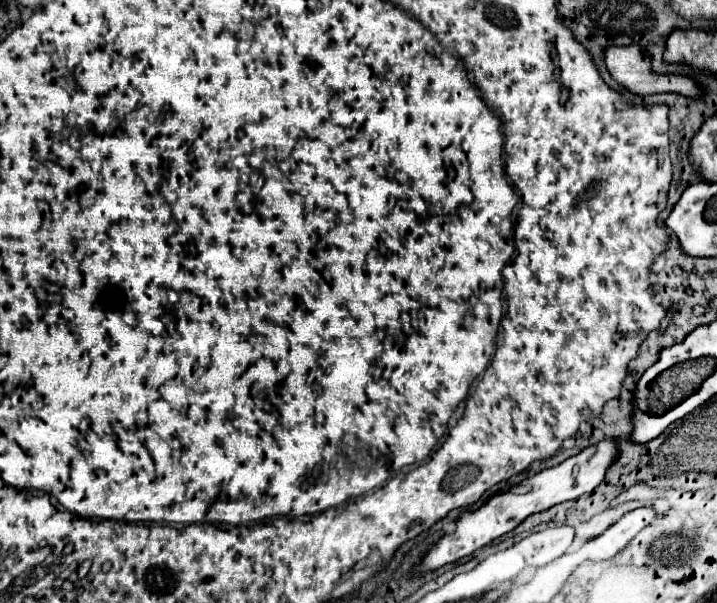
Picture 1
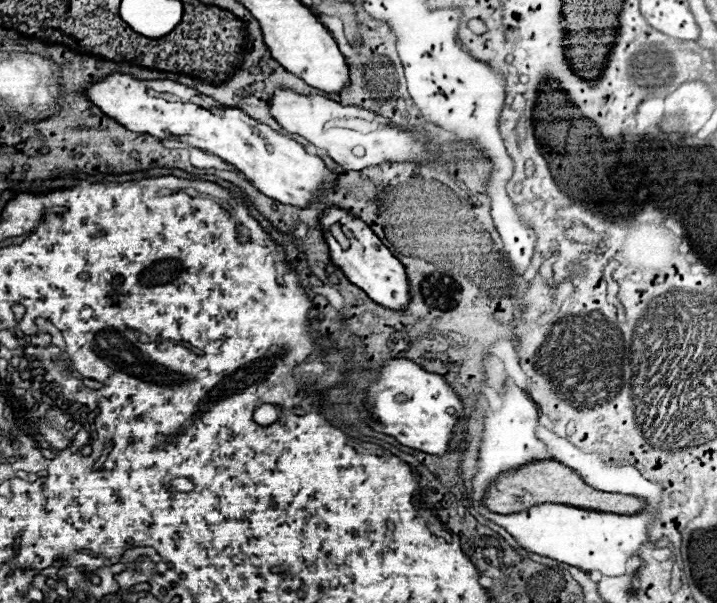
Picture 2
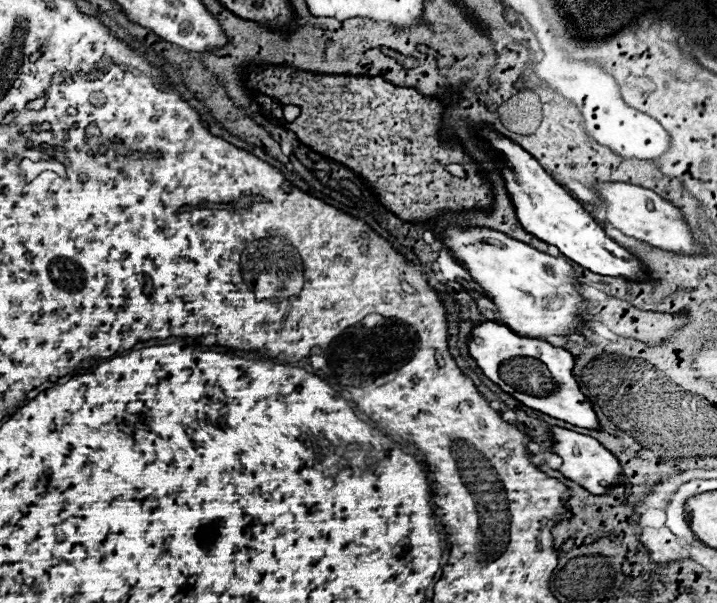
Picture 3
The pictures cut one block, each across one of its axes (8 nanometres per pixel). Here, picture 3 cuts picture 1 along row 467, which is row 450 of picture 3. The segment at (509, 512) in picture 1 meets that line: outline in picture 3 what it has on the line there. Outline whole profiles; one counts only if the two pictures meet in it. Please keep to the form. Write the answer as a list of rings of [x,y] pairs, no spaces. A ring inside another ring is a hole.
[[[552,426],[552,434],[554,434],[554,454],[562,456],[562,466],[558,468],[566,478],[578,482],[582,488],[586,488],[590,494],[602,496],[610,490],[610,486],[618,484],[620,476],[622,476],[622,466],[618,462],[618,458],[606,450],[598,440],[594,440],[592,436],[584,436],[572,430],[564,430],[564,428],[556,428]]]

